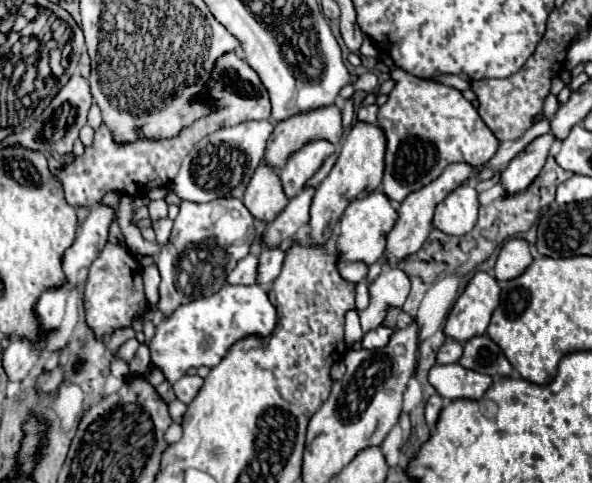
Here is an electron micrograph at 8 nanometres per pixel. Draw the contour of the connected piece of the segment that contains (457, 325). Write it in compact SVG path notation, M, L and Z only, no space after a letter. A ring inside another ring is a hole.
M477 271L455 301L447 317L445 335L461 343L483 335L495 307L499 305L499 291L499 283L493 275Z

